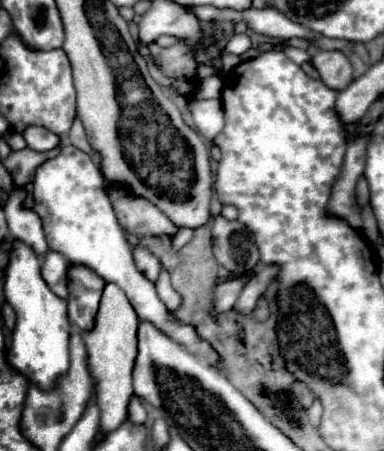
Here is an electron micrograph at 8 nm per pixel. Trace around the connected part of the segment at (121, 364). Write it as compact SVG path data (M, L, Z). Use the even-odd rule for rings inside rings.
M107 283L99 313L97 313L95 329L91 333L81 333L87 345L89 369L95 381L97 401L101 407L101 431L103 433L117 429L127 419L127 403L129 403L129 397L133 395L131 369L137 357L137 323L139 323L139 317L129 305L125 293L117 285Z

